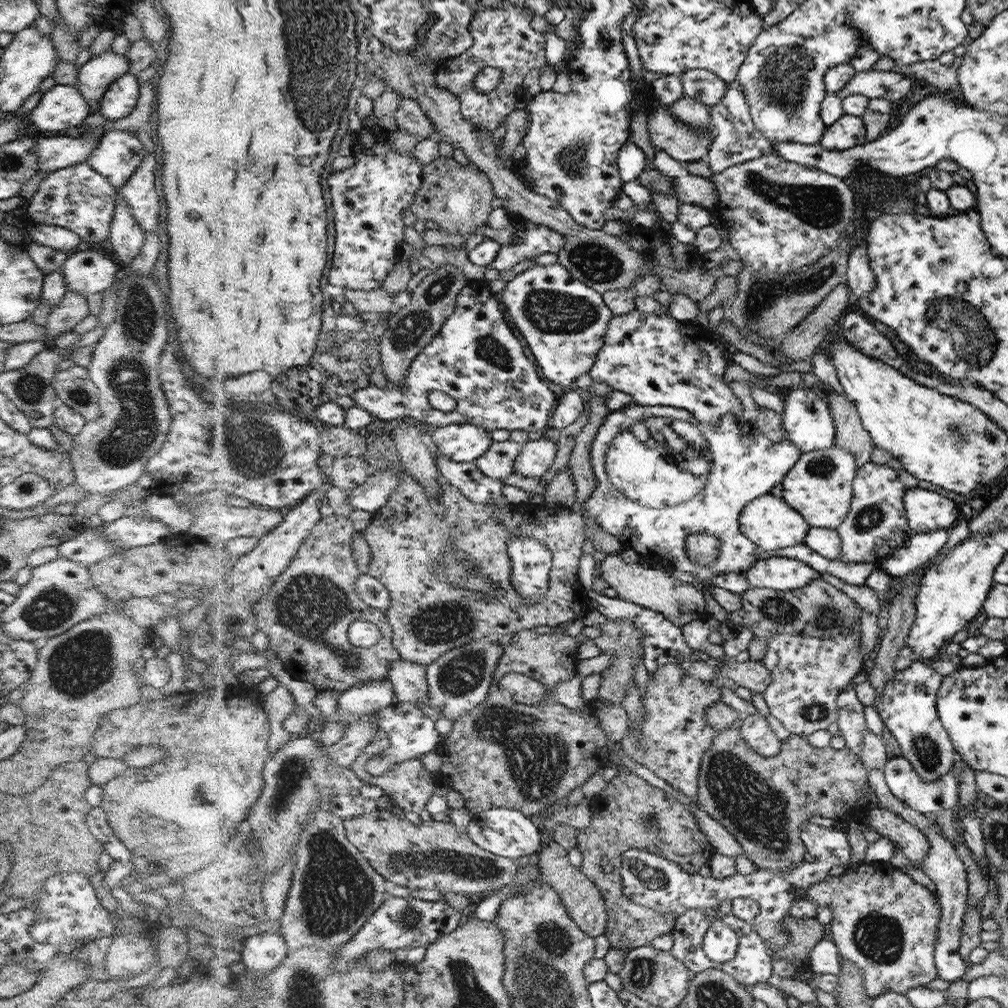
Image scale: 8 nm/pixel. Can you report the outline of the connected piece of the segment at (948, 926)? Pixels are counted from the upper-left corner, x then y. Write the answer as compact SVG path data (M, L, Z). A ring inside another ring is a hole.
M870 768L867 772L867 779L871 784L871 788L878 797L878 806L895 812L900 815L906 822L913 824L918 830L922 831L929 842L929 851L925 854L921 865L918 870L922 870L930 880L934 881L936 886L937 899L940 903L941 915L939 916L940 924L938 924L938 936L936 944L936 967L937 976L942 980L954 982L958 978L963 977L966 972L967 966L958 949L960 948L960 937L962 935L962 918L967 908L968 899L968 876L966 875L966 866L962 860L956 855L956 851L952 842L940 835L941 828L936 822L938 815L936 813L928 813L927 815L910 808L902 800L890 794L888 785L886 784L885 772L883 769Z

